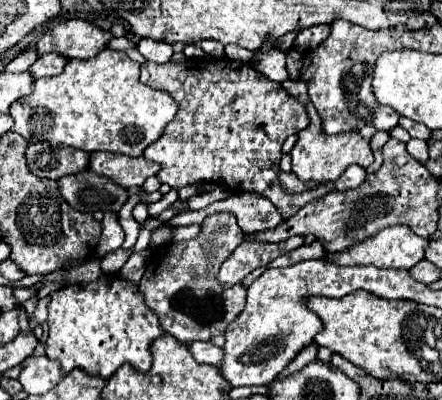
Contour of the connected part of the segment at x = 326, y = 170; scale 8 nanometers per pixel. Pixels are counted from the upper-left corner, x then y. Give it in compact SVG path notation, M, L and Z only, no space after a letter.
M310 101L306 105L306 110L311 114L311 122L305 130L301 130L297 134L297 142L291 150L293 172L299 176L299 180L303 180L303 182L309 182L309 180L335 182L345 172L345 168L349 168L351 164L357 164L363 168L369 168L373 164L373 152L369 148L369 142L365 138L361 138L357 130L343 132L337 136L327 136L321 130L321 118L315 112L315 107Z

